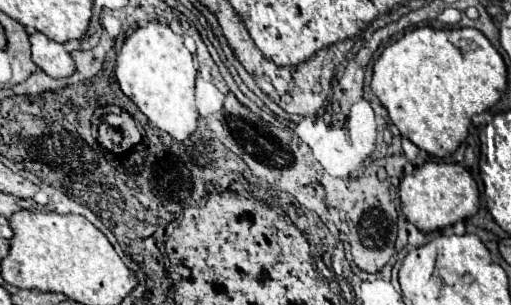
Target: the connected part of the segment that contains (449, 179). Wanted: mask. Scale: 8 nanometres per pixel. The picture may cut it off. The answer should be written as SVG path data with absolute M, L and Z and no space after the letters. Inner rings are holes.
M426 161L402 177L398 195L406 219L424 233L440 231L442 227L464 221L478 211L478 185L460 163Z

